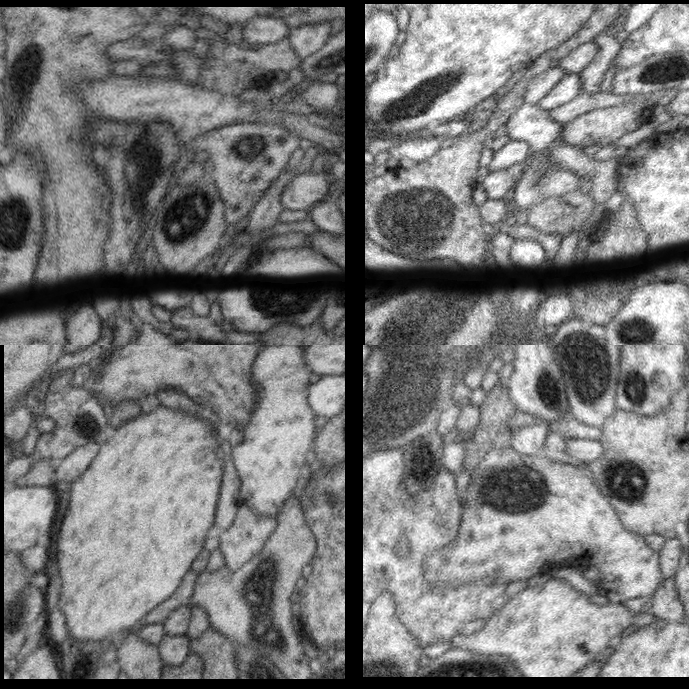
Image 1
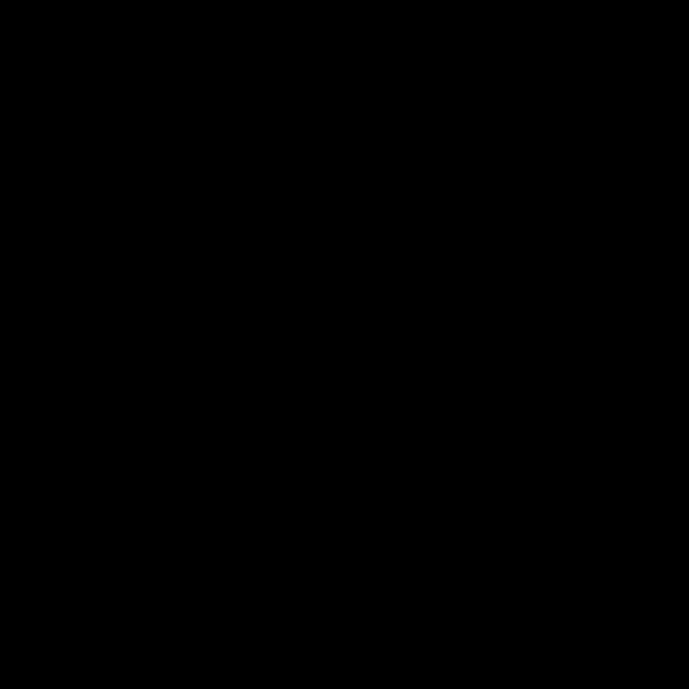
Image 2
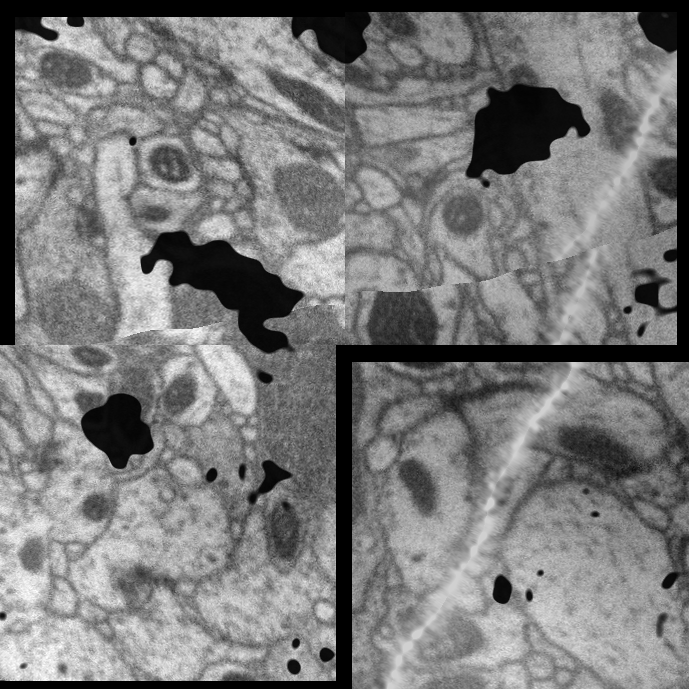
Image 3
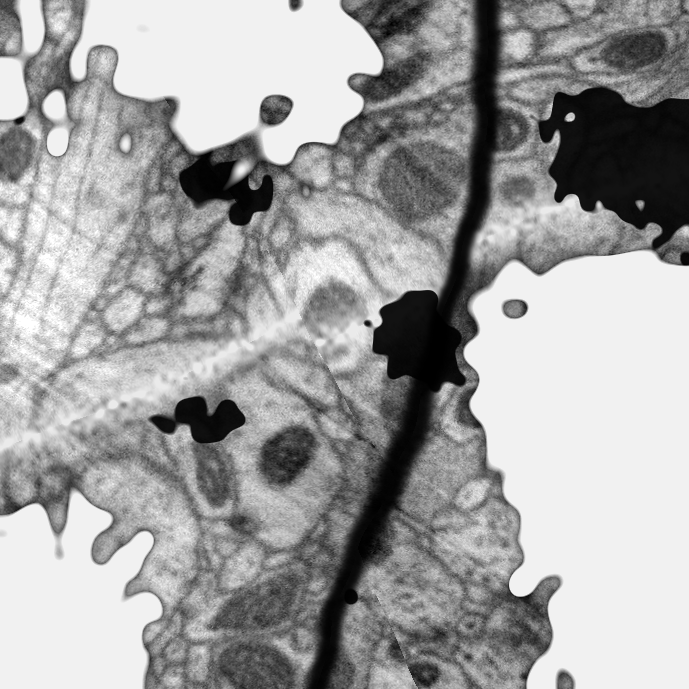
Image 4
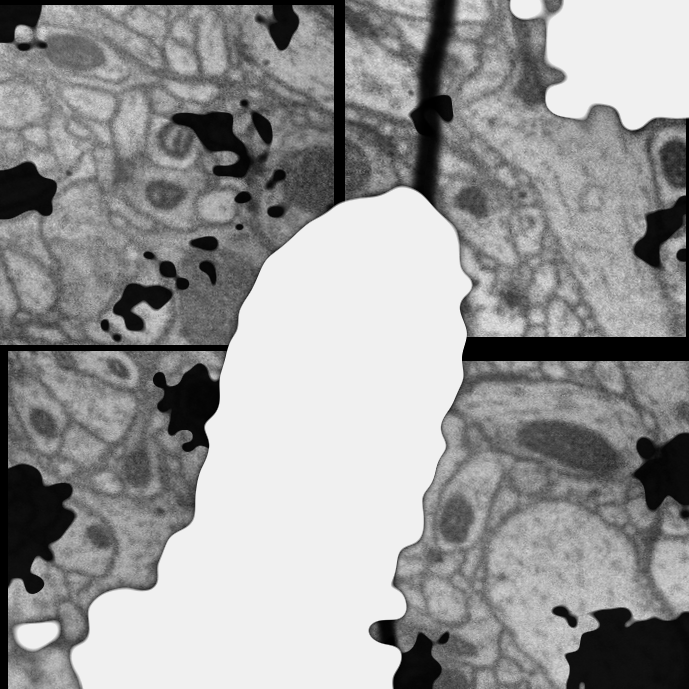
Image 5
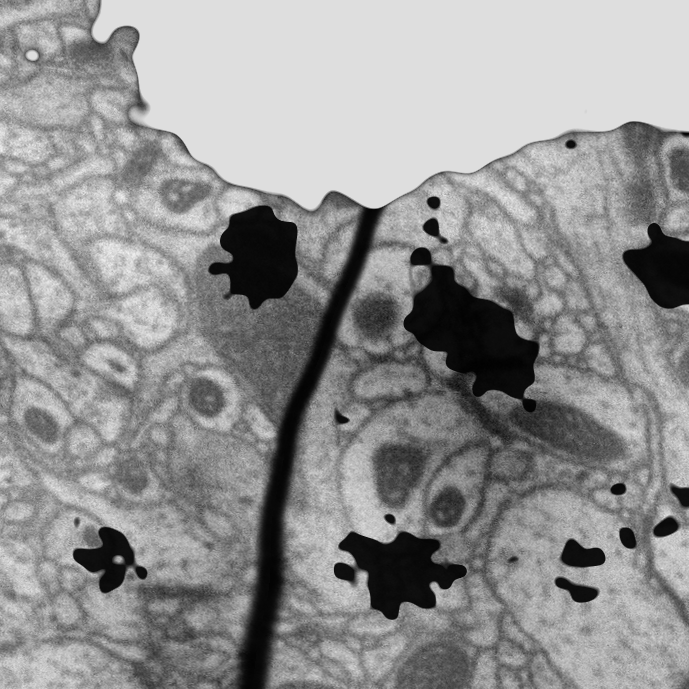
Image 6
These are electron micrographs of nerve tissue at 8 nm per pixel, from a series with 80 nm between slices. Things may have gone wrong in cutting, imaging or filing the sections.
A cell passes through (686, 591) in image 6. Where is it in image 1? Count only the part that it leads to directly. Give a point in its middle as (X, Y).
(14, 519)

